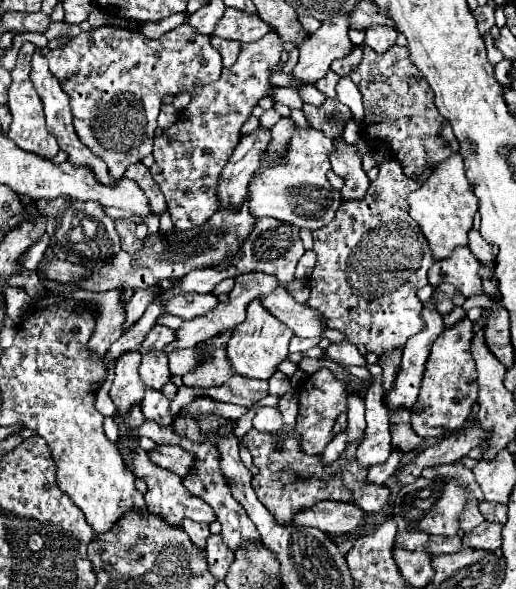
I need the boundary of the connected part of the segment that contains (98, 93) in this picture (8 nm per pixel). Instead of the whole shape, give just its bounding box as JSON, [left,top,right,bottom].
[47,23,223,179]

